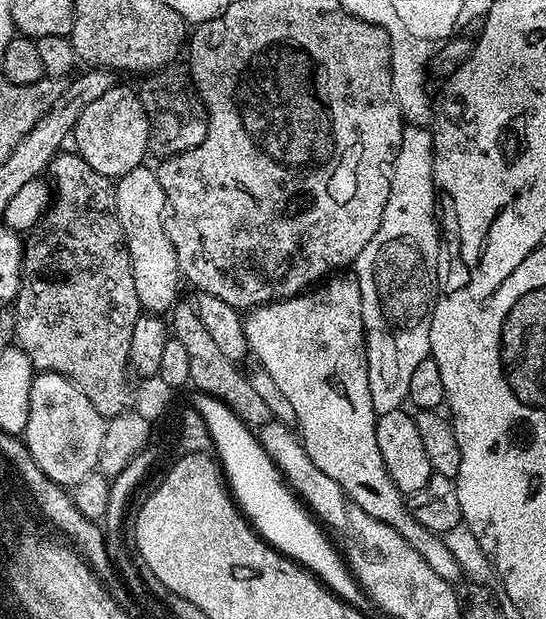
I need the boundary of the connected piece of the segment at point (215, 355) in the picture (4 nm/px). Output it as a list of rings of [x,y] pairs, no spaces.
[[[177,303],[171,316],[171,335],[178,342],[182,342],[183,348],[187,351],[191,387],[197,393],[204,393],[220,400],[249,426],[259,426],[271,421],[273,415],[266,406],[266,402],[262,402],[262,398],[258,398],[258,394],[254,394],[254,386],[250,386],[248,376],[238,372],[237,365],[227,361],[225,355],[218,350],[217,343],[210,338],[210,333],[203,325],[202,318],[199,317],[195,307],[191,303]]]

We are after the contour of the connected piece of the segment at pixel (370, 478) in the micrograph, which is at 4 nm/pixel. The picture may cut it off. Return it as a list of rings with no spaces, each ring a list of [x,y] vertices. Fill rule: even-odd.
[[[336,274],[313,287],[307,294],[265,302],[251,309],[243,317],[243,324],[251,355],[260,359],[259,367],[268,371],[270,378],[274,378],[275,384],[278,385],[278,390],[282,390],[290,406],[294,406],[298,436],[306,454],[310,454],[314,466],[318,466],[318,470],[322,470],[326,478],[334,478],[334,482],[338,482],[338,486],[351,503],[357,504],[370,516],[392,525],[424,556],[439,576],[450,583],[457,583],[457,579],[462,576],[458,562],[454,561],[454,556],[444,540],[417,522],[415,513],[404,505],[405,493],[400,492],[398,486],[394,486],[382,462],[382,452],[378,450],[378,414],[372,405],[368,381],[368,350],[364,343],[362,322],[362,290],[355,275]]]

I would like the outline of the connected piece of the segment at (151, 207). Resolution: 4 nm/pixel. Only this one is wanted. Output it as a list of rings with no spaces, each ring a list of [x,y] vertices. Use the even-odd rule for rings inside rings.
[[[141,166],[119,177],[115,185],[116,213],[124,231],[124,243],[132,259],[134,290],[138,290],[140,307],[148,314],[167,313],[177,303],[176,294],[182,285],[182,277],[174,246],[170,246],[170,238],[164,229],[166,209],[160,179],[151,167],[148,169],[148,166]]]

